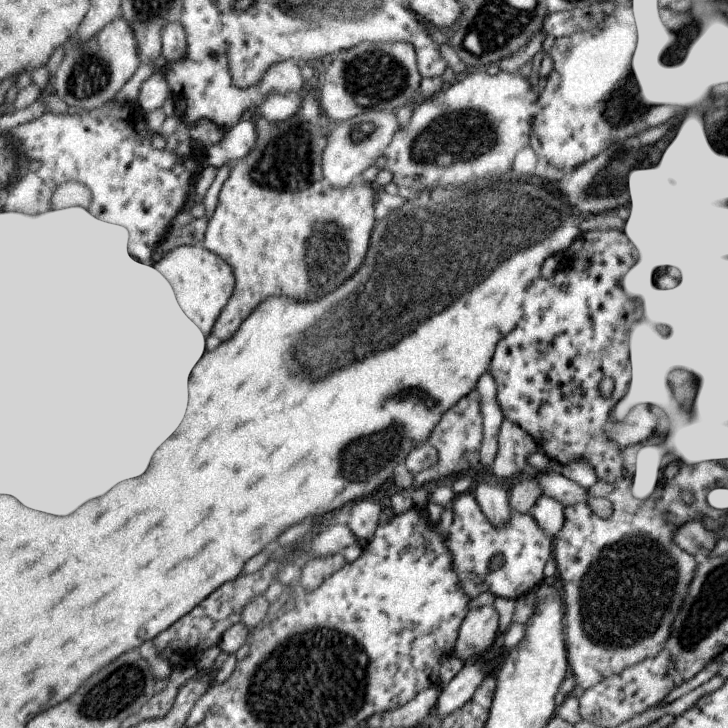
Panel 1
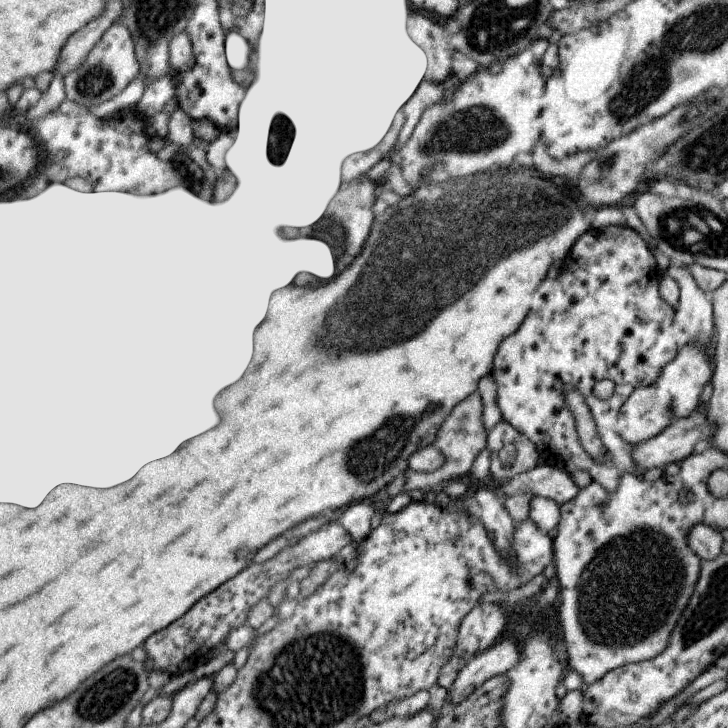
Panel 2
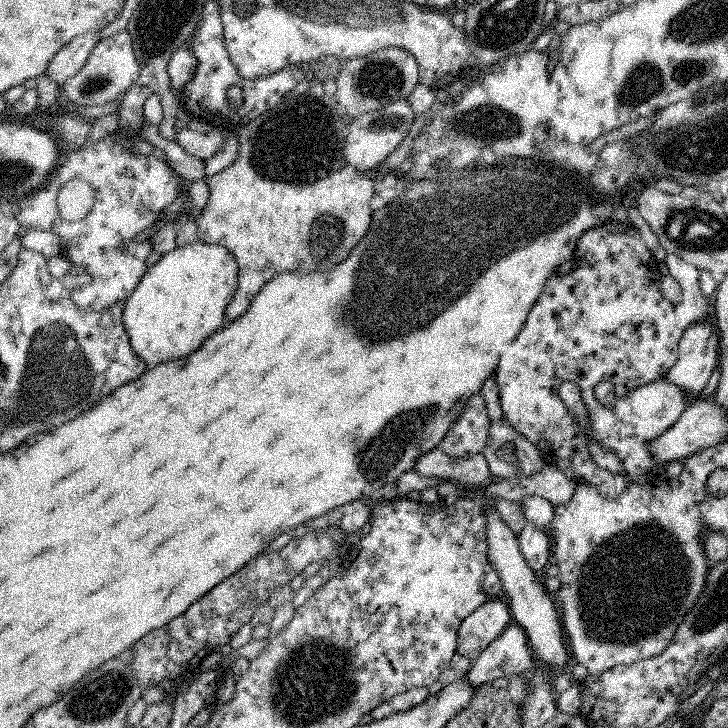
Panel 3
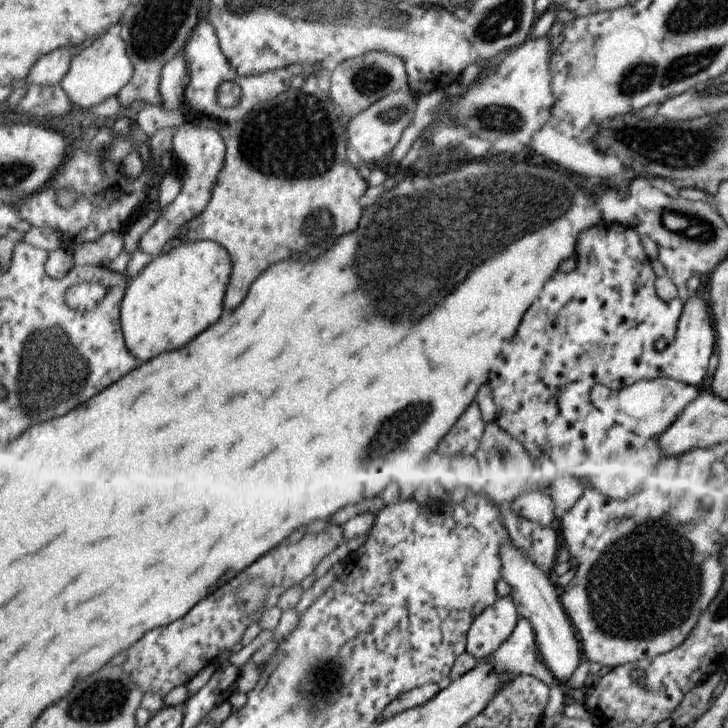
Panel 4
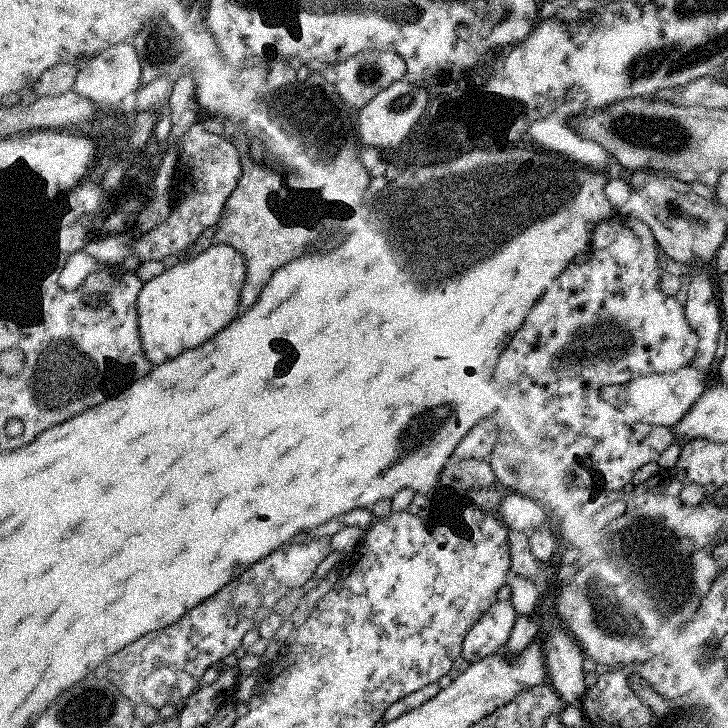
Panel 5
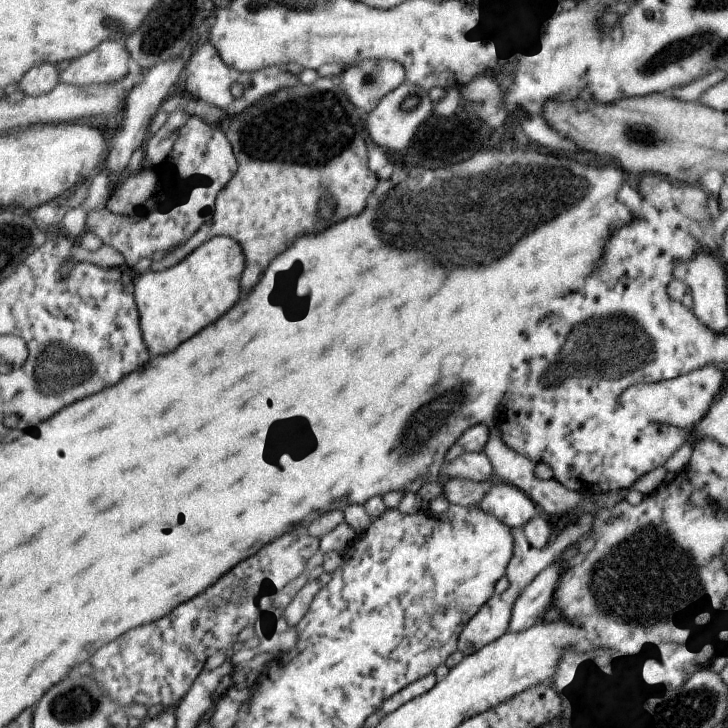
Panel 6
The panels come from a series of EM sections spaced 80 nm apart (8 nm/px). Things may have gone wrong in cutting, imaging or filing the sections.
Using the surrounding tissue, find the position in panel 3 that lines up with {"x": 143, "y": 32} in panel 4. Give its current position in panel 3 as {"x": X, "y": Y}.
{"x": 151, "y": 33}

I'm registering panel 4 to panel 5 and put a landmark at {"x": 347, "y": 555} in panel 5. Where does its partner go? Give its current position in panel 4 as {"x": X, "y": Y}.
{"x": 350, "y": 549}

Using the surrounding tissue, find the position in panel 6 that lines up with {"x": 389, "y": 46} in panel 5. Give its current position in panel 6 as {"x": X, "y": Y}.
{"x": 394, "y": 52}

